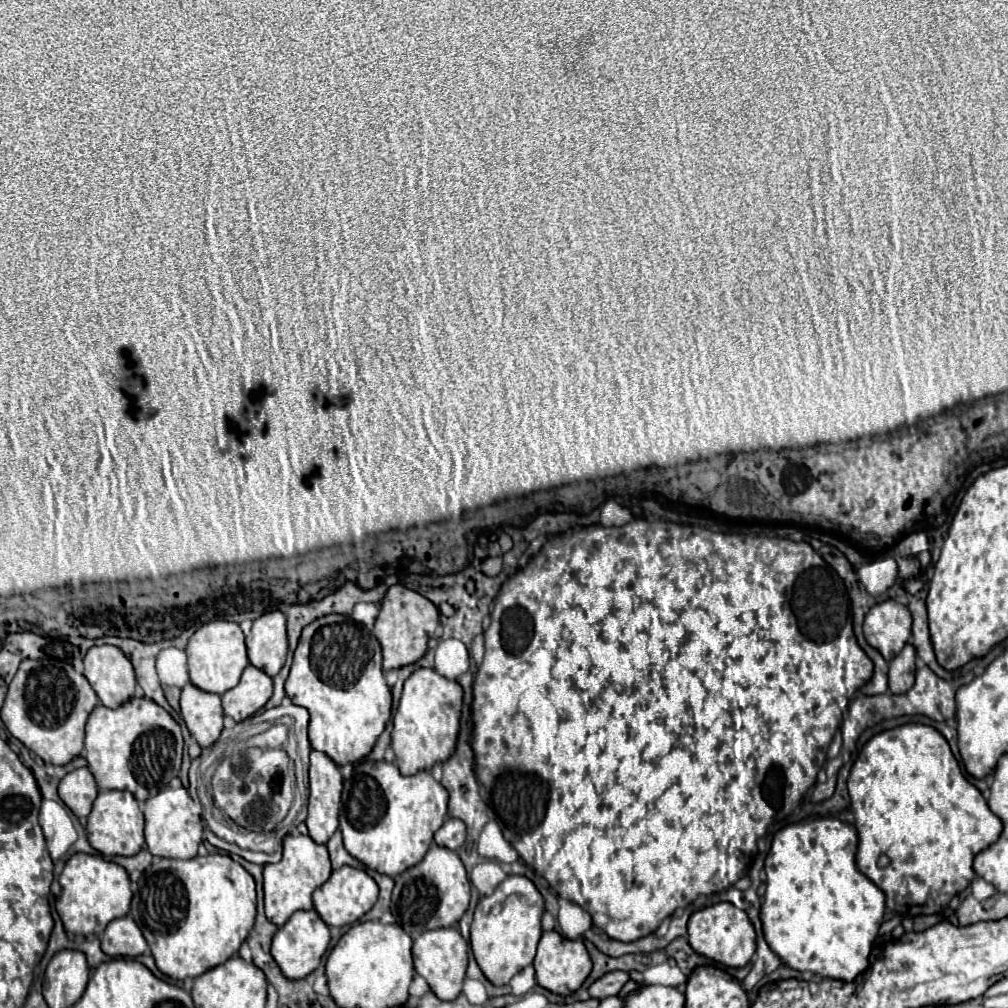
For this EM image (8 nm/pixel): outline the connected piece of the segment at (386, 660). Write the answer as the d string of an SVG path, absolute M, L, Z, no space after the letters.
M403 585L391 587L381 603L381 611L375 621L375 637L379 639L383 649L383 669L391 671L417 663L427 653L429 639L435 633L437 625L439 625L439 611L429 599Z

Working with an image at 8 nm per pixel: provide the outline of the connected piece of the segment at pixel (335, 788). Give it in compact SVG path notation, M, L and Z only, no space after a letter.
M311 751L311 767L309 767L309 815L307 827L309 837L325 845L339 827L339 805L343 779L339 767L319 751Z

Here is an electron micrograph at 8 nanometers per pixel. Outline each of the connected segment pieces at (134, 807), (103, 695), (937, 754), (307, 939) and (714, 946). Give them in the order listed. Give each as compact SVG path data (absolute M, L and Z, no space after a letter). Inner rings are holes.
M99 791L99 797L93 803L93 811L87 817L87 839L101 855L137 855L145 843L143 813L137 799L129 791Z
M113 645L91 647L83 663L83 675L105 707L117 709L135 695L133 665L121 649Z
M907 723L867 741L853 763L847 789L855 815L855 829L859 833L857 867L885 893L887 909L901 917L943 913L949 901L973 883L975 855L987 849L987 845L993 845L999 833L1003 833L999 817L991 813L977 787L963 777L945 737L929 725ZM883 855L891 860L889 867L879 867Z
M297 911L283 925L283 929L281 927L277 929L277 933L273 937L273 945L271 945L271 955L275 957L275 963L279 965L281 973L287 979L297 981L297 979L307 977L309 973L313 973L319 967L321 957L329 947L329 941L331 941L329 927L321 921L321 917L315 911Z
M717 903L691 915L687 935L695 953L705 955L707 959L725 967L745 967L755 955L755 929L747 913L731 903Z

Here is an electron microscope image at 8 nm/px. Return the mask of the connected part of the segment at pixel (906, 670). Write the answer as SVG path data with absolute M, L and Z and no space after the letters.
M905 645L905 649L889 663L889 691L907 693L915 683L915 649Z

